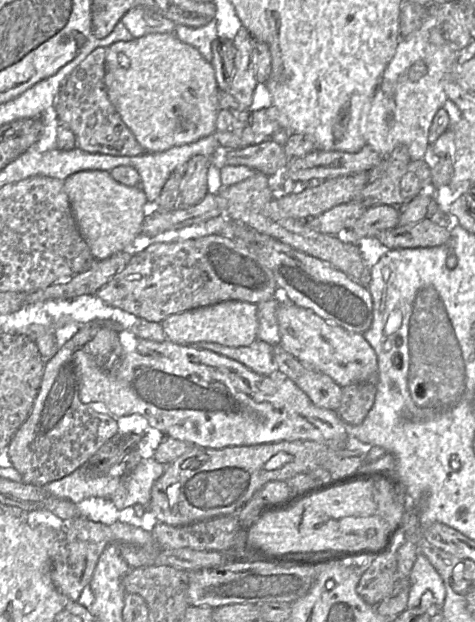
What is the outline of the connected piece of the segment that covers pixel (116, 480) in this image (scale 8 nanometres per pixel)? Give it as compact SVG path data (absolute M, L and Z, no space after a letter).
M154 458L141 460L127 475L123 475L125 472L124 463L120 463L108 474L101 476L95 476L86 467L80 467L70 475L43 486L46 490L45 498L66 500L74 504L91 497L106 498L111 500L118 512L127 507L132 507L135 510L134 505L139 504L143 506L144 514L138 517L136 512L133 519L127 524L132 524L146 532L151 532L158 523L154 513L150 510L151 489L155 481L164 473L165 467Z

